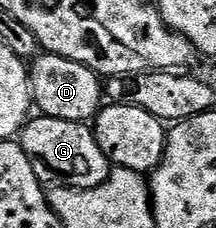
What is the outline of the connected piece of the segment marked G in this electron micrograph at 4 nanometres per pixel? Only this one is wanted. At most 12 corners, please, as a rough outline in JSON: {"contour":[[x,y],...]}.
{"contour":[[30,117],[19,135],[46,187],[99,188],[111,163],[94,127]]}

